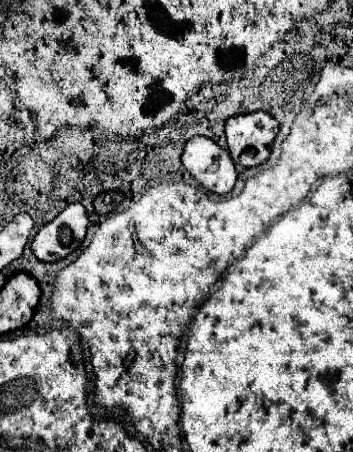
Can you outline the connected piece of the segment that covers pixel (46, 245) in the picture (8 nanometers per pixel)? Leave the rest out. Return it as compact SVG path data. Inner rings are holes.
M71 203L51 223L39 229L31 243L31 249L39 261L53 263L65 259L83 243L87 227L89 217L85 207L81 203Z

